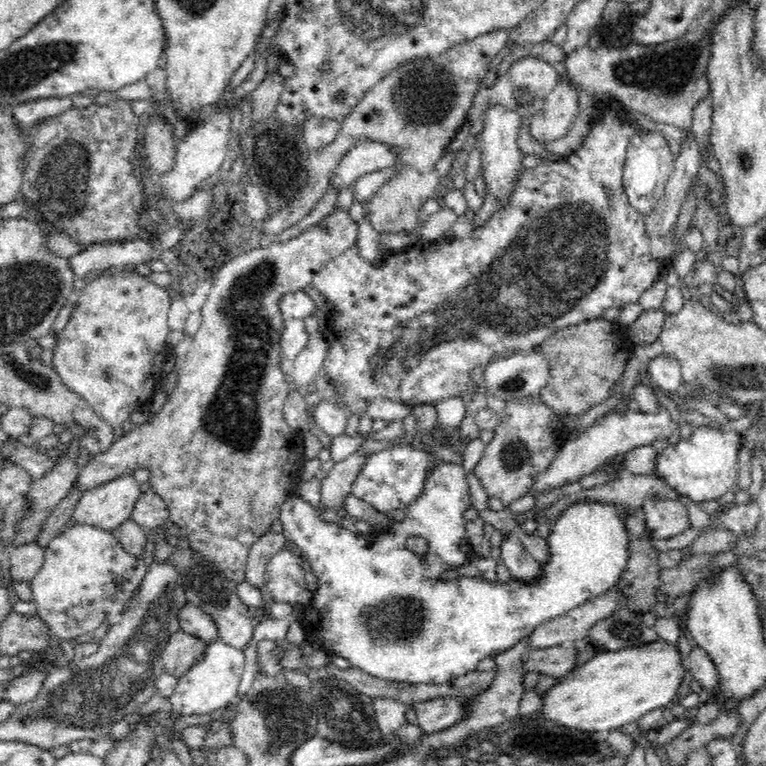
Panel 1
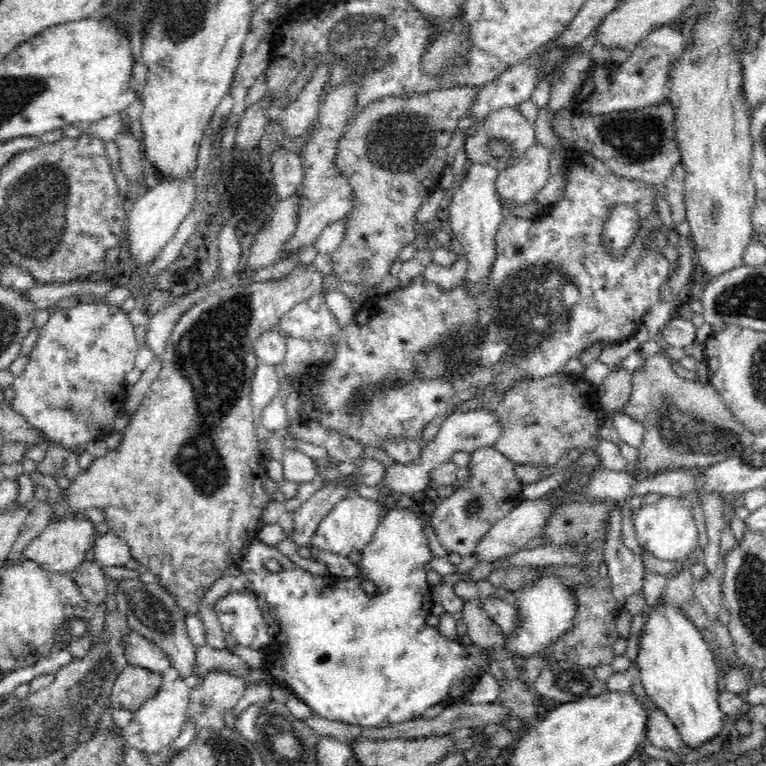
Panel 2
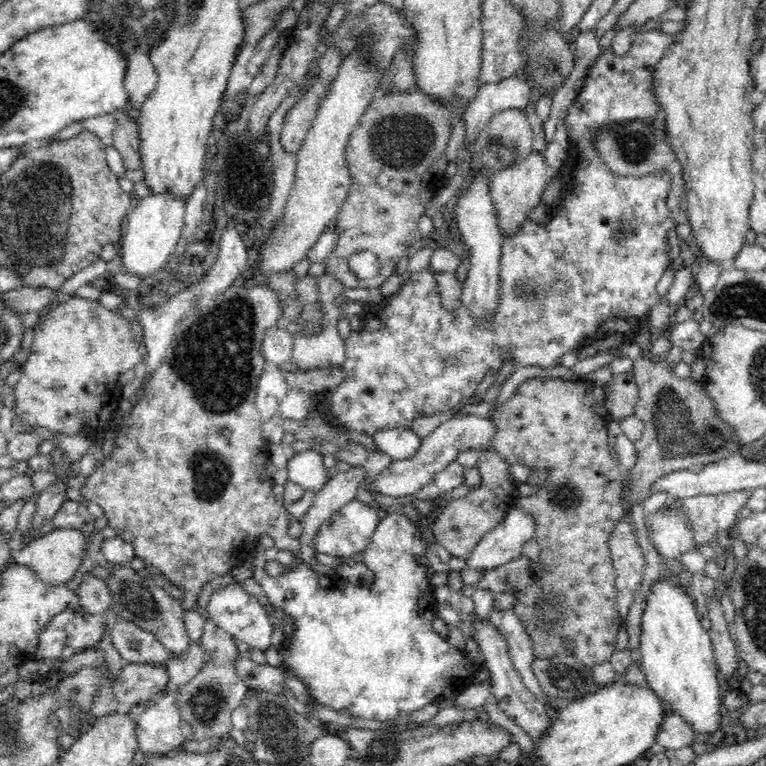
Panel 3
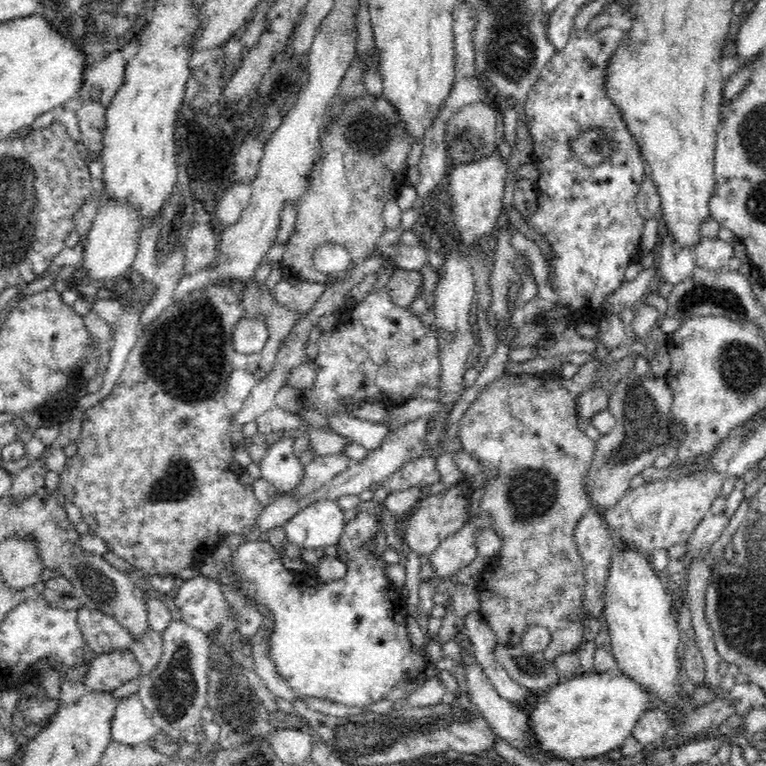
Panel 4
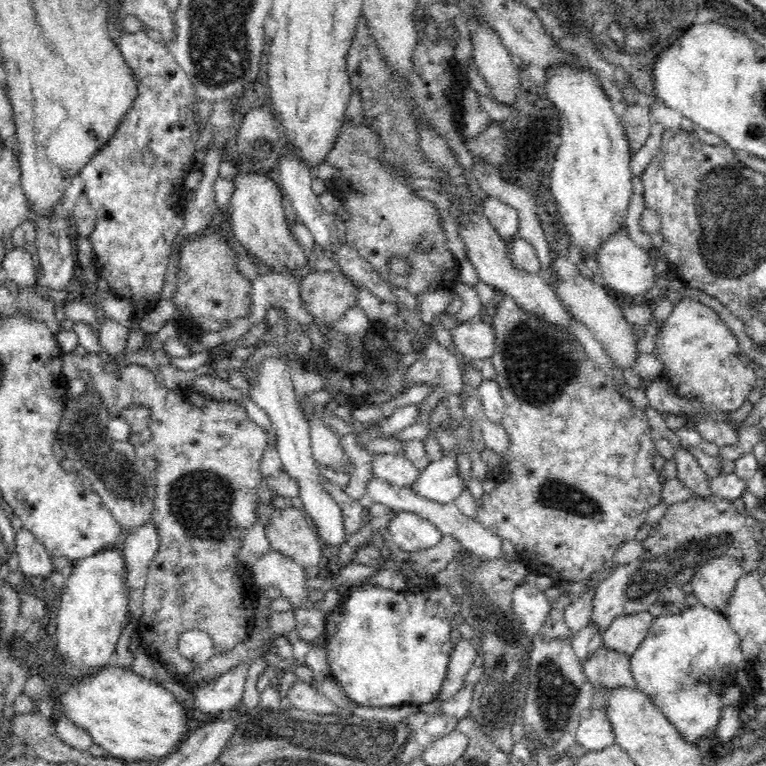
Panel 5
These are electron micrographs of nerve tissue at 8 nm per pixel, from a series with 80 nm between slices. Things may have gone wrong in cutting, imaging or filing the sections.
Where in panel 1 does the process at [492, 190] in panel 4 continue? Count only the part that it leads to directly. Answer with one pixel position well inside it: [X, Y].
[561, 110]

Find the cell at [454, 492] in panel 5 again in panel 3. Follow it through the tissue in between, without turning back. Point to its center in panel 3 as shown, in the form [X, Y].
[307, 470]

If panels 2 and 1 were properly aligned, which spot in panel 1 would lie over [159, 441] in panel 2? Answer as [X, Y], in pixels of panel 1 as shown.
[198, 404]

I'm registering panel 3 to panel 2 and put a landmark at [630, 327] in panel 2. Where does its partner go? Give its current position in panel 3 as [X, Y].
[630, 327]

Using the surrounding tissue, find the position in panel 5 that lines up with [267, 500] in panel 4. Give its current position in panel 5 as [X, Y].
[464, 507]

